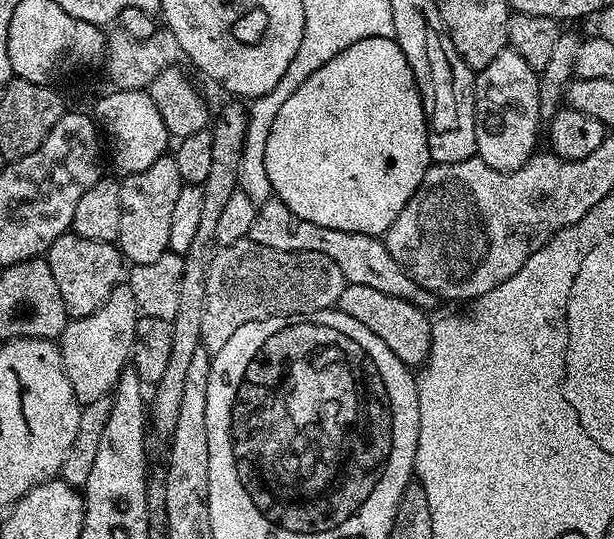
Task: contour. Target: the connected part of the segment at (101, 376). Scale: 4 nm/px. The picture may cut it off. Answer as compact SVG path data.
M119 284L113 289L111 296L103 300L101 307L91 312L91 316L72 319L65 325L65 330L59 339L61 359L67 372L67 380L71 380L71 388L78 402L86 404L112 395L119 376L130 365L138 317L139 309L133 291L128 284Z

